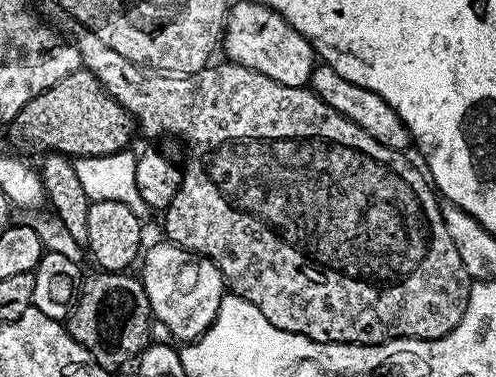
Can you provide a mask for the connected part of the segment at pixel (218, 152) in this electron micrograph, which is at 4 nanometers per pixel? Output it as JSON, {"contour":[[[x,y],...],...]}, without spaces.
{"contour":[[[73,19],[65,22],[65,32],[72,38],[72,44],[80,51],[82,68],[92,74],[104,91],[126,108],[126,112],[146,133],[179,133],[186,140],[186,165],[182,169],[182,182],[178,185],[172,203],[164,210],[166,217],[167,242],[188,249],[191,253],[209,259],[222,270],[222,276],[228,282],[233,296],[242,297],[252,303],[277,329],[289,333],[302,333],[309,340],[322,344],[358,344],[376,345],[386,341],[395,341],[411,337],[416,340],[438,340],[452,332],[460,319],[463,319],[468,307],[469,291],[472,278],[460,259],[460,251],[456,251],[456,243],[452,243],[452,235],[448,235],[448,227],[442,218],[440,197],[432,188],[427,174],[417,169],[406,158],[405,152],[384,147],[372,135],[368,135],[356,123],[344,119],[336,111],[328,107],[307,87],[284,87],[284,83],[276,83],[268,79],[268,75],[260,75],[248,67],[240,67],[233,63],[211,63],[195,73],[175,73],[163,75],[157,71],[147,71],[141,65],[133,65],[124,55],[112,51],[112,47],[104,47],[104,43],[88,27],[84,27]]]}

